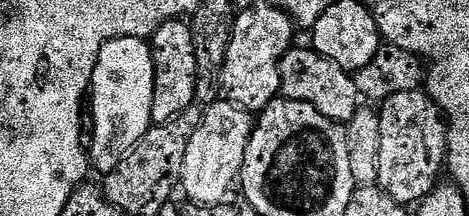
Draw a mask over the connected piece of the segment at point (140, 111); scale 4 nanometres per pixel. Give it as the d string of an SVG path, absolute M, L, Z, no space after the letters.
M122 37L102 45L90 88L90 159L95 170L97 167L100 173L113 171L154 125L152 110L155 84L156 61L149 40Z

